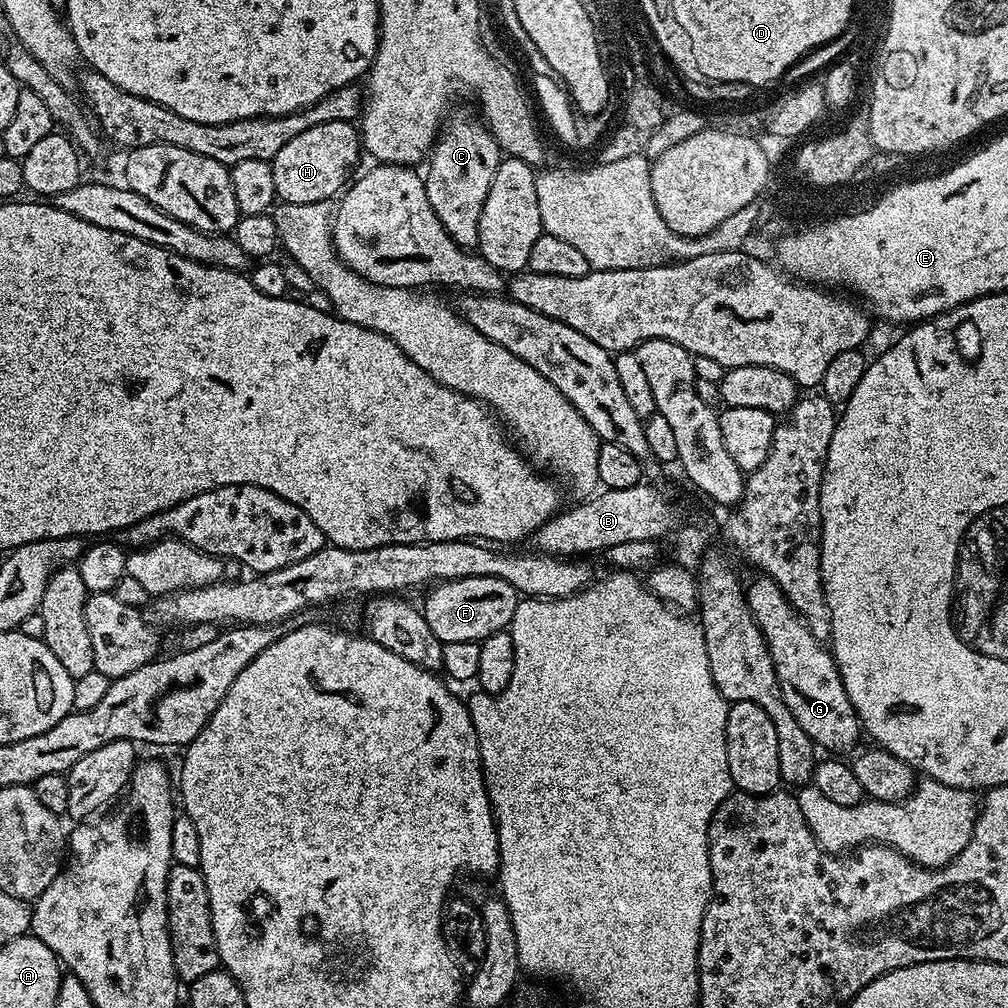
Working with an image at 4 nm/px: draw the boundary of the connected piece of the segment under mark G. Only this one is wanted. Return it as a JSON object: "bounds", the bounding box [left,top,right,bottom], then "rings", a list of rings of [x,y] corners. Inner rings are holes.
{"bounds":[746,574,862,754],"rings":[[[760,574],[755,578],[757,580],[746,588],[747,604],[768,646],[787,709],[819,749],[830,750],[832,754],[853,751],[859,745],[860,736],[862,738],[862,729],[853,703],[846,695],[846,686],[842,686],[831,651],[820,645],[816,637],[819,635],[805,624],[782,589],[769,576]]]}

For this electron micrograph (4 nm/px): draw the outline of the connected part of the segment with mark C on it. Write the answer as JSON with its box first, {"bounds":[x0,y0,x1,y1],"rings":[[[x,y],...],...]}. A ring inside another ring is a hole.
{"bounds":[423,115,502,250],"rings":[[[449,115],[426,157],[428,172],[423,173],[426,198],[430,198],[434,214],[438,214],[438,222],[442,222],[452,241],[465,250],[475,249],[480,243],[478,222],[482,206],[486,194],[490,194],[490,182],[494,182],[494,174],[502,159],[500,144],[487,127],[476,120]]]}

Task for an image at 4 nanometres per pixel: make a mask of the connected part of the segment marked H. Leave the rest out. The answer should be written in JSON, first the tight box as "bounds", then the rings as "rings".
{"bounds":[270,120,362,204],"rings":[[[335,120],[326,122],[322,126],[310,126],[310,130],[302,130],[298,138],[286,142],[286,146],[282,146],[282,150],[278,150],[278,154],[270,161],[274,170],[277,197],[286,204],[331,201],[349,183],[353,175],[352,167],[355,166],[359,156],[362,156],[362,141],[359,127],[353,121]]]}

